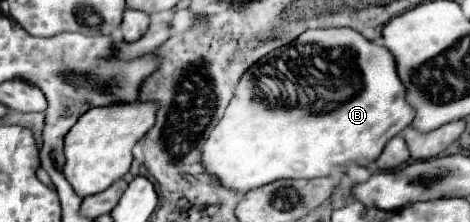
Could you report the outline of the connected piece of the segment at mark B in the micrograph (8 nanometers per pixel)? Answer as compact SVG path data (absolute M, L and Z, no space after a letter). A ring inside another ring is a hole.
M352 28L306 30L294 42L276 48L242 74L222 120L218 120L200 148L200 164L218 184L242 194L282 178L320 178L348 164L368 166L382 154L390 138L410 126L414 110L406 104L404 94L406 90L396 74L394 58L384 46L366 40ZM278 90L284 90L286 96L288 90L296 92L296 102L304 98L304 102L310 102L310 110L318 114L306 112L300 106L276 104L294 102L292 96L284 98Z

